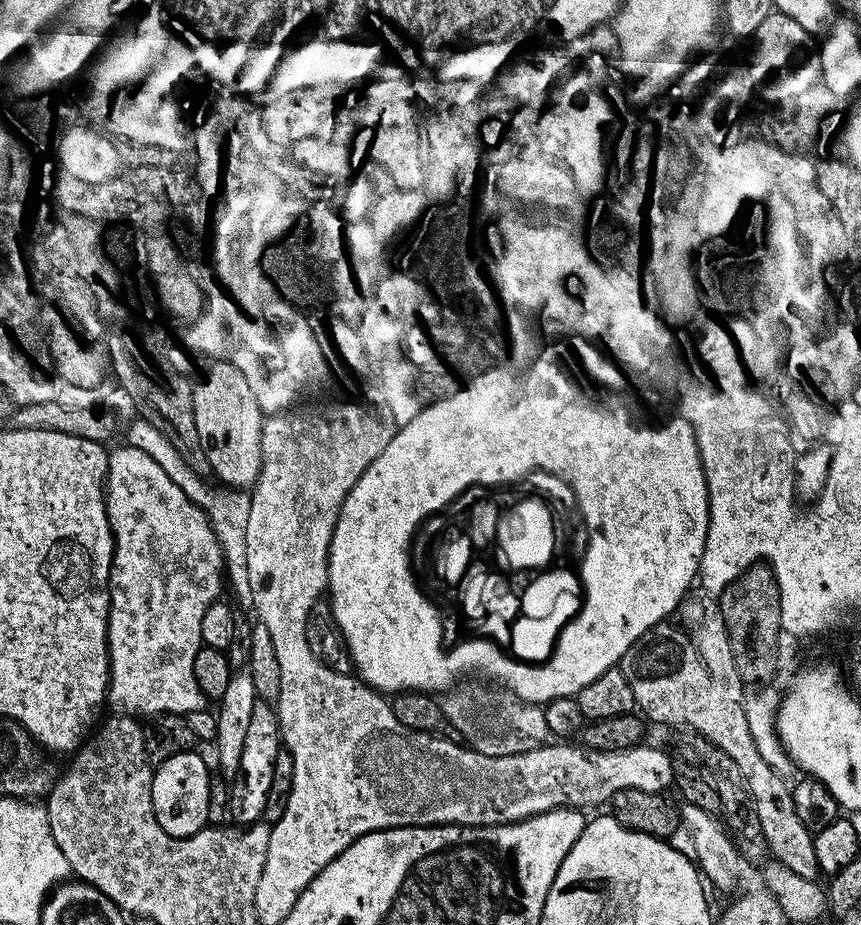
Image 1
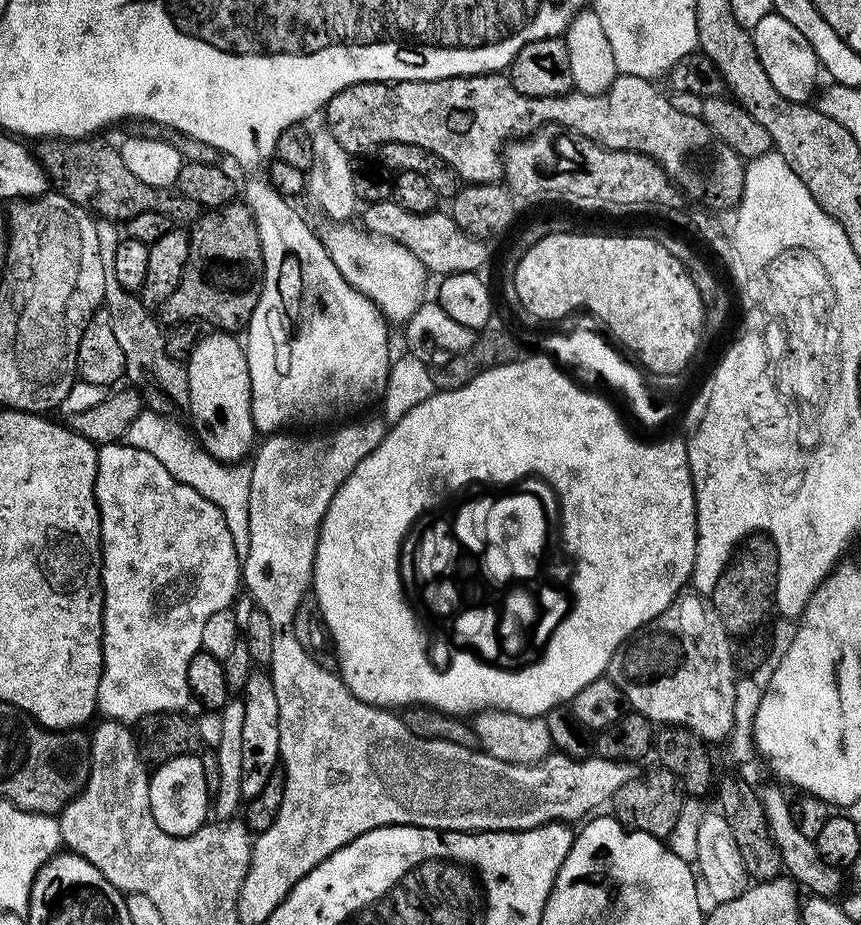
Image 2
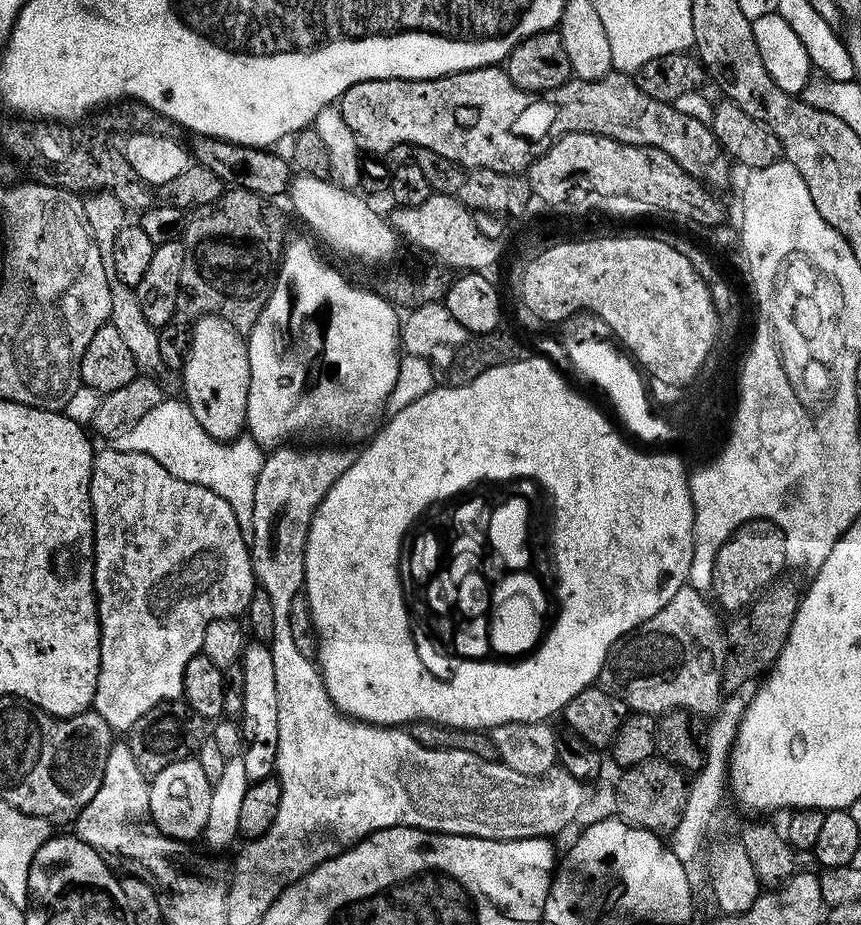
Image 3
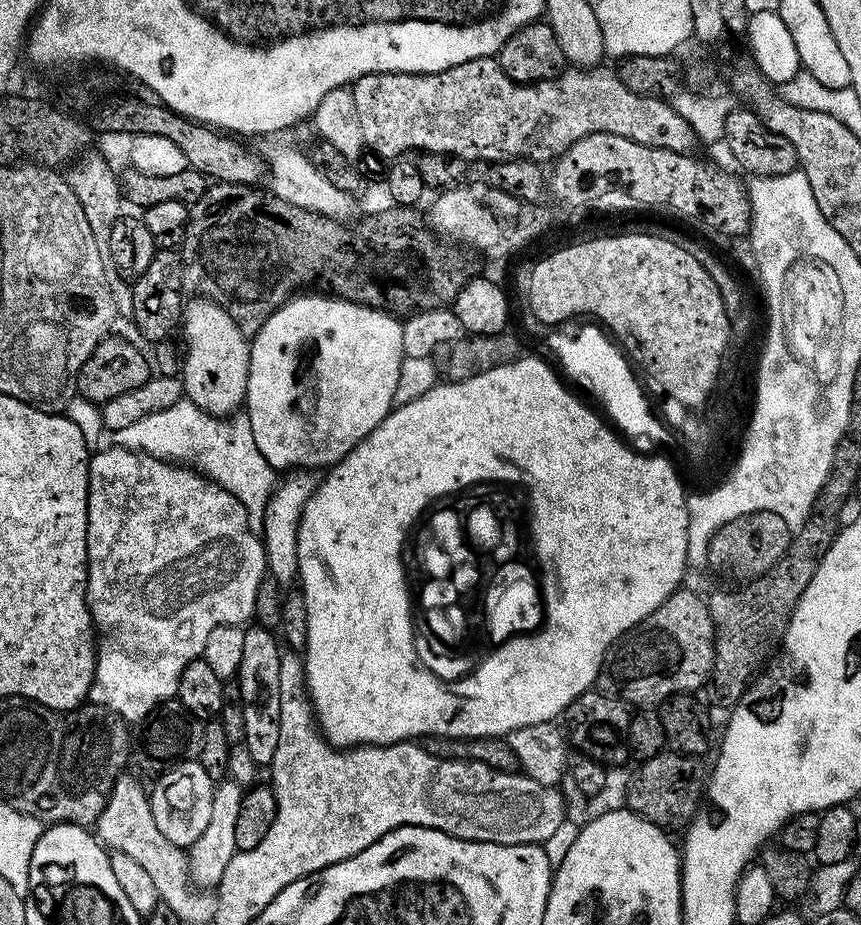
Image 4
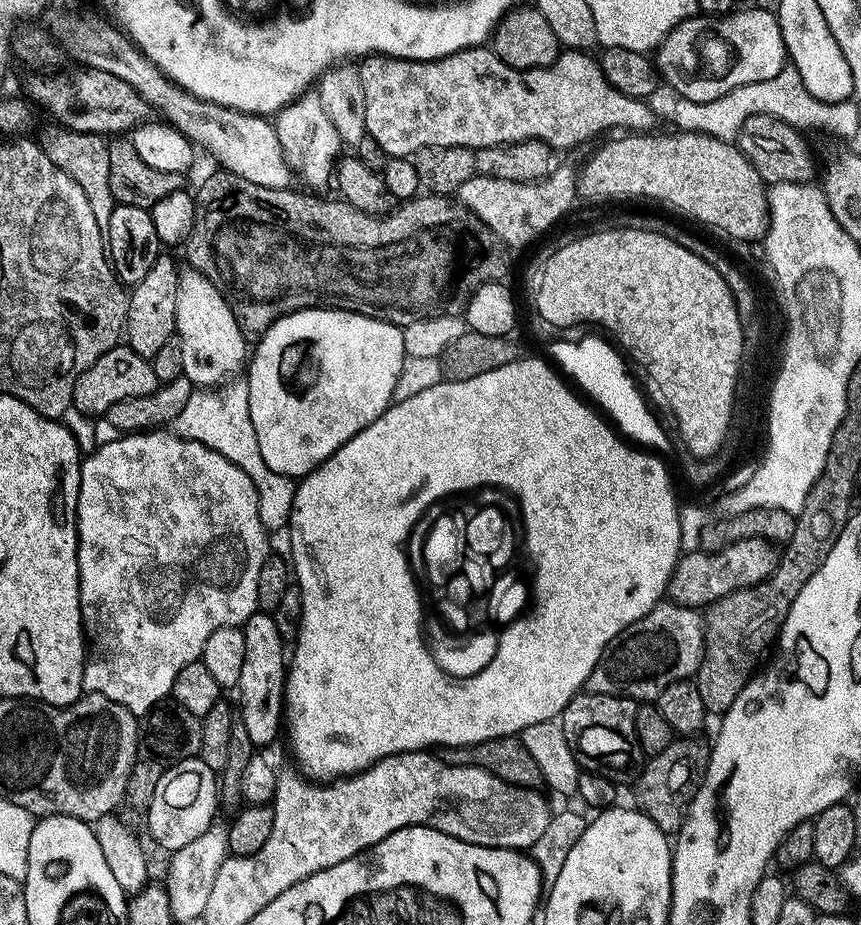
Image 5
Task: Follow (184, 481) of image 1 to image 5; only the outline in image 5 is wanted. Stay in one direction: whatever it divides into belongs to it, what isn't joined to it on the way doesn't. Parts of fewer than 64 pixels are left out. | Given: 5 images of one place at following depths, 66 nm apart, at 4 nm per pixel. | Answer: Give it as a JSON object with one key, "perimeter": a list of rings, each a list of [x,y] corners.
{"perimeter":[[[233,378],[219,385],[215,390],[192,391],[186,406],[182,406],[182,410],[176,415],[174,432],[184,440],[204,444],[210,450],[222,454],[230,463],[237,464],[252,479],[258,494],[260,523],[265,529],[283,529],[287,525],[288,516],[292,513],[294,484],[289,477],[270,470],[270,466],[262,462],[262,454],[258,450],[258,442],[250,422],[247,379]]]}

